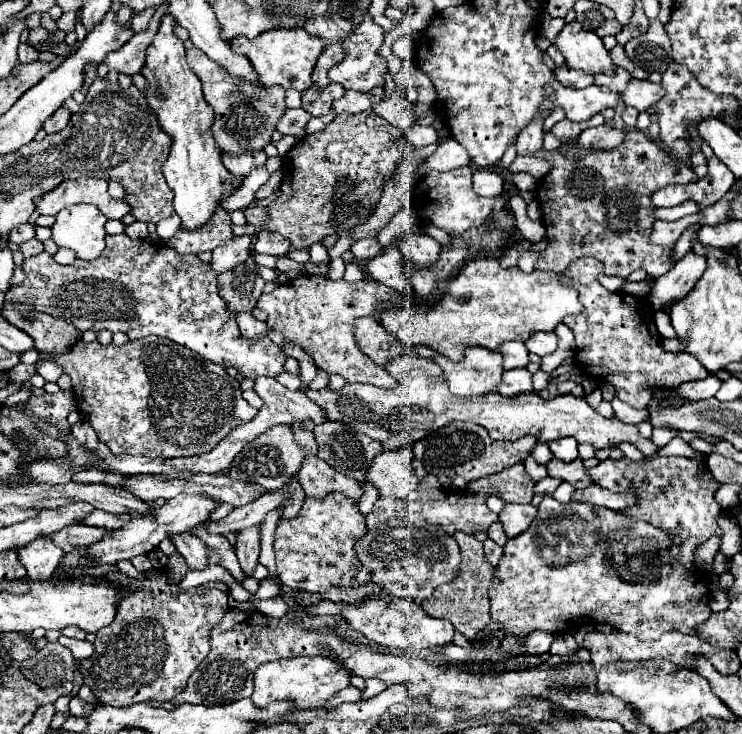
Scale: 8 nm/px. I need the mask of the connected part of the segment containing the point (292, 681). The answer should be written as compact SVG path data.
M297 656L289 660L279 660L279 662L265 662L255 672L255 690L253 690L251 702L257 708L265 708L271 702L291 698L295 706L299 706L299 710L321 708L323 702L327 702L333 694L351 686L349 678L351 674L347 674L343 666L335 666L331 658L323 658L323 656L315 656L315 658Z

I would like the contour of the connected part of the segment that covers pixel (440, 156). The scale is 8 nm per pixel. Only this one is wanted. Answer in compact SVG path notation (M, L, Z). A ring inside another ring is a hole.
M447 138L441 142L441 146L437 148L435 154L431 154L425 162L425 166L419 168L417 180L429 172L429 170L439 170L439 172L447 172L447 170L455 170L459 166L469 166L471 158L465 150L465 146L461 142L457 142L455 138Z

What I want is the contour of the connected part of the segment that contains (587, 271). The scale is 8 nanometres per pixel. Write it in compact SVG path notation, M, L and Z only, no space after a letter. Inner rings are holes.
M579 258L571 262L567 268L567 284L579 290L579 302L585 306L585 314L579 316L567 316L563 318L563 324L567 324L575 334L575 360L577 364L589 372L589 376L597 380L611 382L617 388L617 398L633 408L645 408L649 404L649 390L653 386L681 386L685 382L705 379L709 373L702 364L693 356L685 352L667 352L661 348L661 336L657 334L655 322L653 322L653 310L647 302L647 298L633 298L625 292L609 292L605 290L597 276L603 272L604 267L599 260L593 258Z

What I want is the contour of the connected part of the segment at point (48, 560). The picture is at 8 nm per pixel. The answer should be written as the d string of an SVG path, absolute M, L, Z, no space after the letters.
M37 538L17 554L31 580L49 580L63 556L63 550L51 538Z

